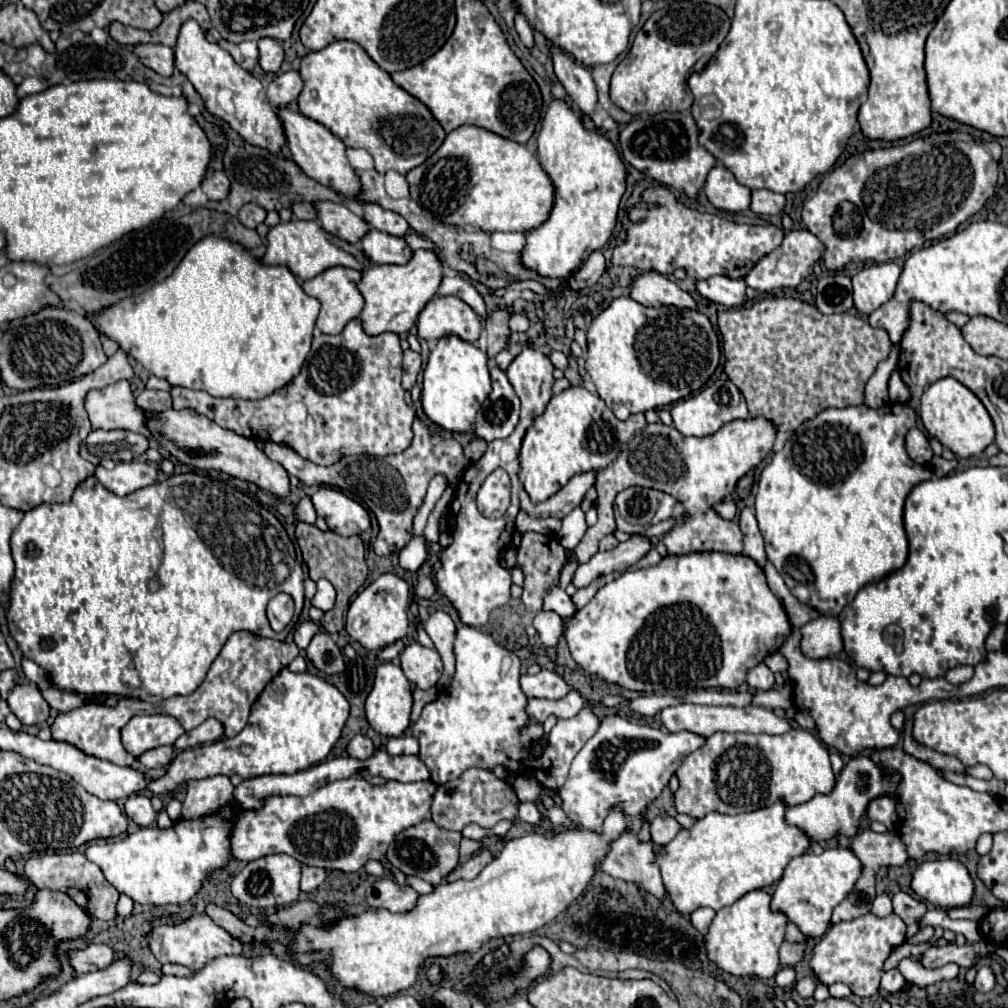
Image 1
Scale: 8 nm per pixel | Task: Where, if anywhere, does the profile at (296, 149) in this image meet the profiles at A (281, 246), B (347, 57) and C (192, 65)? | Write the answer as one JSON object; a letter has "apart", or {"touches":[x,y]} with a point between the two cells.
{"A":"apart","B":{"touches":[322,125]},"C":{"touches":[281,124]}}

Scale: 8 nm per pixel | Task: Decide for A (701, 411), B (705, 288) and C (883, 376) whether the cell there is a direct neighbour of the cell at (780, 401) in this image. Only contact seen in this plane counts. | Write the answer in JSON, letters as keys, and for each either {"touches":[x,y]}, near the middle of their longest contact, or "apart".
{"A":{"touches":[744,398]},"B":{"touches":[736,306]},"C":{"touches":[874,373]}}

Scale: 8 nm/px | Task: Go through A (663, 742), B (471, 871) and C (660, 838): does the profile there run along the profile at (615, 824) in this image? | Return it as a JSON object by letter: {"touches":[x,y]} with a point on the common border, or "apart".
{"A":{"touches":[604,822]},"B":{"touches":[470,879]},"C":"apart"}

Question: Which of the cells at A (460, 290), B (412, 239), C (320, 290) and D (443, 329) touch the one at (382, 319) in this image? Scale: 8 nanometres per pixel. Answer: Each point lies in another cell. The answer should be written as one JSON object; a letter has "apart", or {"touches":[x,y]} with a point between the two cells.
{"A":{"touches":[441,279]},"B":{"touches":[428,251]},"C":{"touches":[361,294]},"D":{"touches":[424,306]}}

